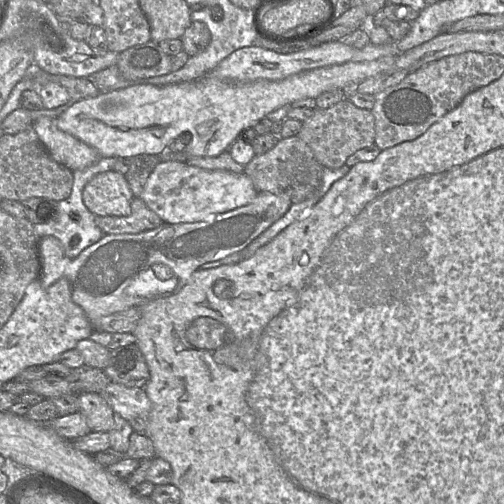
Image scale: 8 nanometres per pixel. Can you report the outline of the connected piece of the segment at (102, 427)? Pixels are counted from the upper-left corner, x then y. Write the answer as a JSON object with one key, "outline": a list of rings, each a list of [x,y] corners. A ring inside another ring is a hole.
{"outline":[[[99,393],[78,395],[79,412],[85,417],[90,432],[109,432],[114,425],[114,412],[107,401]]]}

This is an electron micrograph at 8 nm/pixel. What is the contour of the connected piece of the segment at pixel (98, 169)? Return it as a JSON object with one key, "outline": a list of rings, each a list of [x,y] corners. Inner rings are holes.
{"outline":[[[116,157],[100,158],[89,167],[73,171],[72,192],[67,199],[57,202],[57,217],[48,223],[33,224],[34,233],[38,240],[46,236],[53,236],[61,242],[65,255],[69,258],[75,258],[85,248],[95,244],[103,237],[104,233],[95,222],[96,215],[88,210],[82,200],[82,191],[96,174],[112,170],[117,159]]]}

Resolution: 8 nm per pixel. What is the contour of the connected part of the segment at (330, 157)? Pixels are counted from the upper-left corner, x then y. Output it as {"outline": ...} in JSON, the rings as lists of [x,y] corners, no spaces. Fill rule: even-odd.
{"outline":[[[345,98],[327,109],[316,108],[297,136],[311,148],[323,167],[336,169],[356,151],[375,144],[375,117],[371,110],[359,108]]]}

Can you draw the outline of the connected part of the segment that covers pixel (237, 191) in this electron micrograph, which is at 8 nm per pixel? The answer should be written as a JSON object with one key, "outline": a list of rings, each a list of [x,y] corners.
{"outline":[[[176,160],[161,161],[149,175],[139,196],[164,223],[192,223],[206,220],[210,214],[224,213],[251,203],[258,191],[244,173],[205,170]]]}

